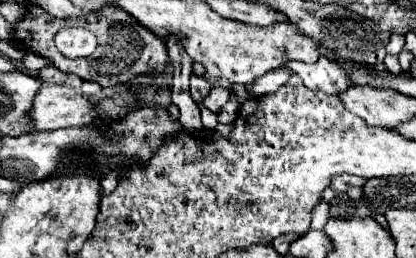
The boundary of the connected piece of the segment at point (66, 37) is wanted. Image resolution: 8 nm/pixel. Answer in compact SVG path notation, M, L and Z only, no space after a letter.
M67 27L61 29L55 37L57 47L71 59L75 57L89 57L97 49L97 39L91 31L81 27Z

